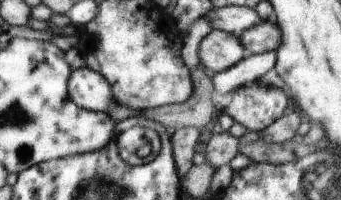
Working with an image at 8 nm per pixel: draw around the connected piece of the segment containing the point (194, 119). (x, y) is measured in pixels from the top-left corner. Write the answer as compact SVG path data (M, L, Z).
M198 65L191 70L192 93L181 104L170 104L154 109L145 110L141 115L155 121L163 128L172 127L174 130L193 127L203 129L219 111L211 101L212 84L210 75Z

